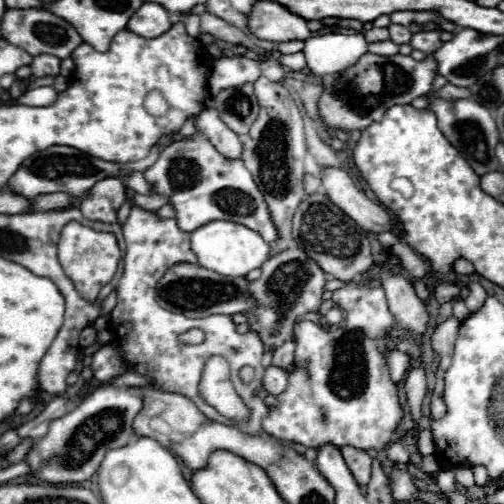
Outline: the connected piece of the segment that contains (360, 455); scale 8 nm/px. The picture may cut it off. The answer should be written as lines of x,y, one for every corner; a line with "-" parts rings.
341,448
341,454
343,454
351,474
355,476
355,480
361,486
369,484
369,478
371,478
371,456
367,452
357,450
357,448

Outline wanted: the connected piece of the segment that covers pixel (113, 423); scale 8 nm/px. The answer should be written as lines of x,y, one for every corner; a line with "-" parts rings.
113,384
95,388
75,410
49,424
49,432
27,454
31,474
51,484
79,484
89,480
97,472
107,450
121,448
137,438
133,420
141,408
143,398
131,388
117,388

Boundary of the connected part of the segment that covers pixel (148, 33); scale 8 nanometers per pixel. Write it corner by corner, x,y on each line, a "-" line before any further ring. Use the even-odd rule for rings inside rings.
147,2
147,6
141,6
127,22
127,30
143,38
157,38
169,28
171,28
171,20
169,20
167,10
151,2

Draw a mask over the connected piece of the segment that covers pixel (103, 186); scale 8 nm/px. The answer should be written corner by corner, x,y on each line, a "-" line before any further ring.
103,178
99,180
87,198
81,200
81,212
89,220
101,222
117,222
117,210
125,202
125,188
119,178

